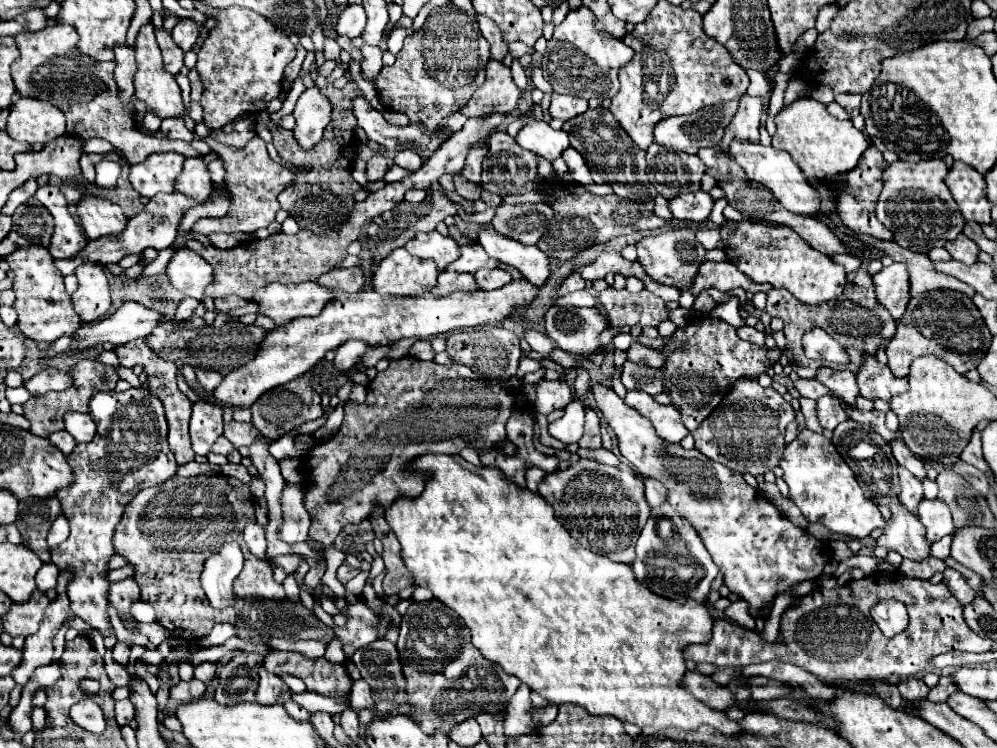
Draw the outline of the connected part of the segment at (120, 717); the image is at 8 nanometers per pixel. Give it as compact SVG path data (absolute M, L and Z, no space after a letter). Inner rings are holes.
M120 700L120 702L116 702L116 722L118 722L120 726L124 726L124 724L130 724L132 718L134 718L132 702L130 702L130 700Z

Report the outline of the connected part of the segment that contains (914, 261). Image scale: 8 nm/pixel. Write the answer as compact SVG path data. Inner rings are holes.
M858 236L858 240L862 240L866 246L886 252L886 256L890 256L894 262L902 262L908 268L910 274L910 296L918 296L922 292L930 292L936 288L948 288L948 290L958 290L964 292L966 296L974 296L974 288L960 282L960 280L952 280L948 276L940 276L926 254L916 254L916 252L908 252L906 248L900 248L896 242L884 242L884 240L874 240L872 236Z

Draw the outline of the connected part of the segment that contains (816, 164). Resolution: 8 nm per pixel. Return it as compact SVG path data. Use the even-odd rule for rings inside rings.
M804 96L796 98L776 114L776 134L772 136L772 146L786 150L808 178L822 180L826 174L852 170L858 164L862 152L868 148L868 138L856 130L850 120L836 120L828 114L822 102Z

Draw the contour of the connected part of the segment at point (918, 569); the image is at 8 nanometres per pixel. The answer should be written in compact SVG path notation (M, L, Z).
M928 556L924 562L922 560L902 560L902 564L900 564L900 572L902 574L906 574L906 576L910 576L910 578L932 578L932 574L936 572L936 570L944 570L946 568L946 564L942 562L942 560L938 560L938 558L934 558L934 556Z

